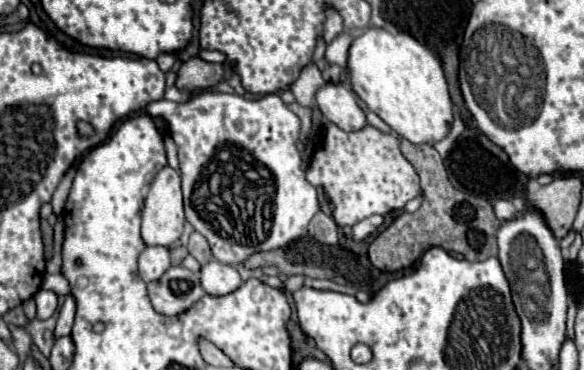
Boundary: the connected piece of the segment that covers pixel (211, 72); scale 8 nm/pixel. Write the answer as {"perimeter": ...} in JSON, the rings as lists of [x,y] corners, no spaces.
{"perimeter":[[[189,58],[179,68],[177,88],[195,92],[215,86],[221,78],[223,78],[223,64],[211,64],[201,58]]]}

